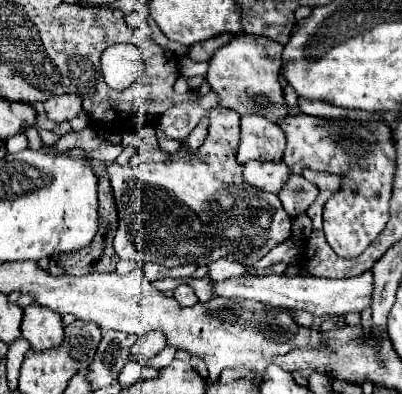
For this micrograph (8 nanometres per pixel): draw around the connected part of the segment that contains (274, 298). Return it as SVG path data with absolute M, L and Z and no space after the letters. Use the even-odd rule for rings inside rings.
M364 272L356 278L346 280L330 280L330 278L316 278L316 276L286 276L286 274L264 274L264 276L242 276L242 278L226 278L222 282L212 282L214 296L222 298L238 298L238 300L254 300L274 308L286 310L304 310L314 316L322 314L348 314L348 312L362 312L372 302L372 272Z

